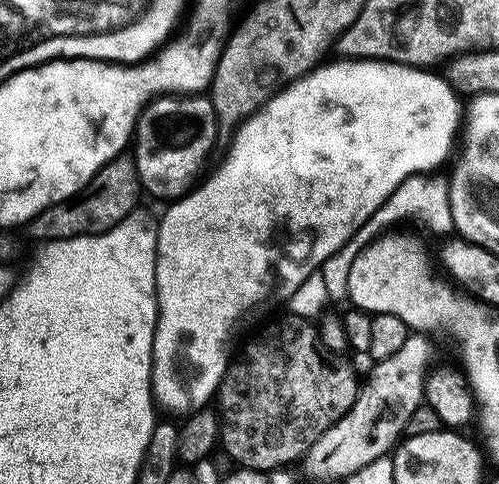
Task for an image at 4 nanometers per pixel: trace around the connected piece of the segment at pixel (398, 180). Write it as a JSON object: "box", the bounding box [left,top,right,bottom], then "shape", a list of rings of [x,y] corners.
{"box":[151,60,461,413],"shape":[[[340,60],[339,63],[329,63],[316,66],[314,69],[307,72],[299,79],[294,79],[292,83],[287,84],[283,90],[278,91],[267,104],[263,107],[257,108],[248,119],[236,128],[234,133],[230,136],[231,148],[227,151],[227,156],[219,163],[219,168],[204,181],[200,187],[192,186],[182,197],[176,198],[170,204],[171,207],[163,215],[163,220],[157,223],[157,253],[155,254],[155,300],[159,302],[159,316],[157,317],[157,325],[155,326],[155,336],[153,337],[153,353],[151,354],[151,392],[155,394],[156,404],[160,408],[163,407],[167,411],[183,411],[182,413],[190,413],[197,411],[208,406],[207,403],[216,398],[219,390],[219,383],[223,380],[224,375],[227,373],[227,367],[232,361],[233,351],[230,351],[227,346],[231,343],[231,338],[235,335],[235,330],[239,327],[239,322],[250,313],[254,307],[262,305],[266,299],[283,299],[283,301],[290,300],[291,294],[297,289],[297,285],[301,285],[301,281],[305,281],[305,277],[316,274],[320,270],[319,267],[326,261],[330,255],[338,253],[339,249],[345,244],[350,244],[354,240],[355,232],[359,230],[360,225],[376,211],[378,207],[384,206],[390,200],[392,193],[397,189],[397,185],[401,185],[412,177],[422,176],[424,173],[431,173],[434,167],[439,167],[451,155],[451,150],[456,150],[457,136],[461,131],[461,102],[460,96],[455,92],[450,83],[448,83],[440,74],[439,76],[434,70],[424,69],[422,67],[405,67],[399,63],[386,63],[383,60]]]}

